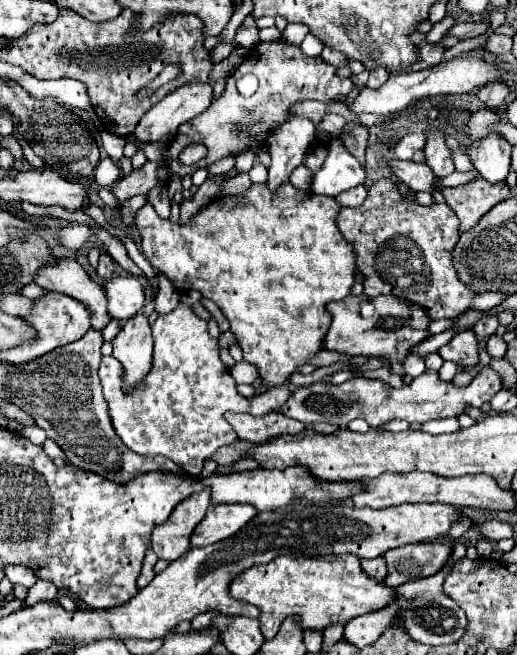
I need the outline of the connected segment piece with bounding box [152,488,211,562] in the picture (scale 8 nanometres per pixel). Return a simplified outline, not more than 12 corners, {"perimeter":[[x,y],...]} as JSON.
{"perimeter":[[209,488],[190,494],[152,530],[158,558],[186,554],[194,526],[204,518]]}

